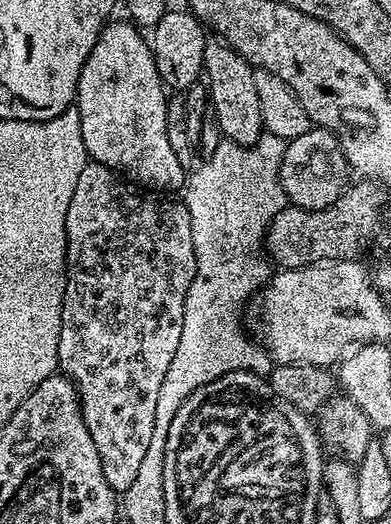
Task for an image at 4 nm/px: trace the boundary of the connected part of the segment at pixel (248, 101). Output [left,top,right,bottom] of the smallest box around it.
[204,40,263,145]

